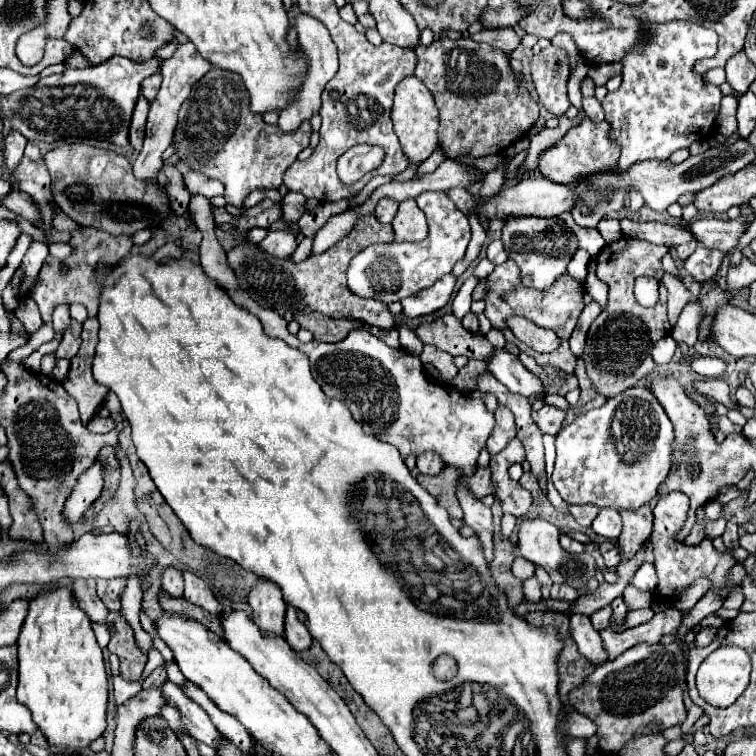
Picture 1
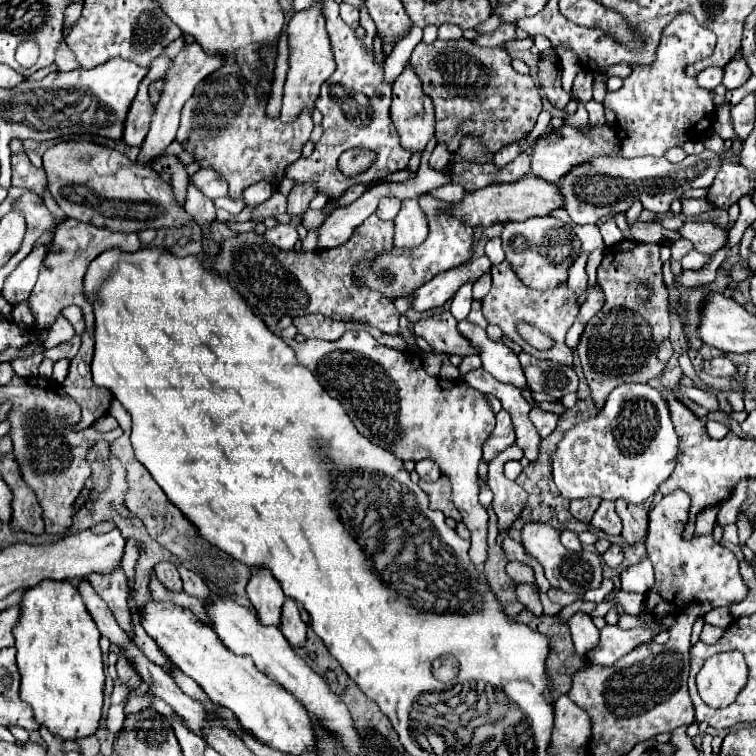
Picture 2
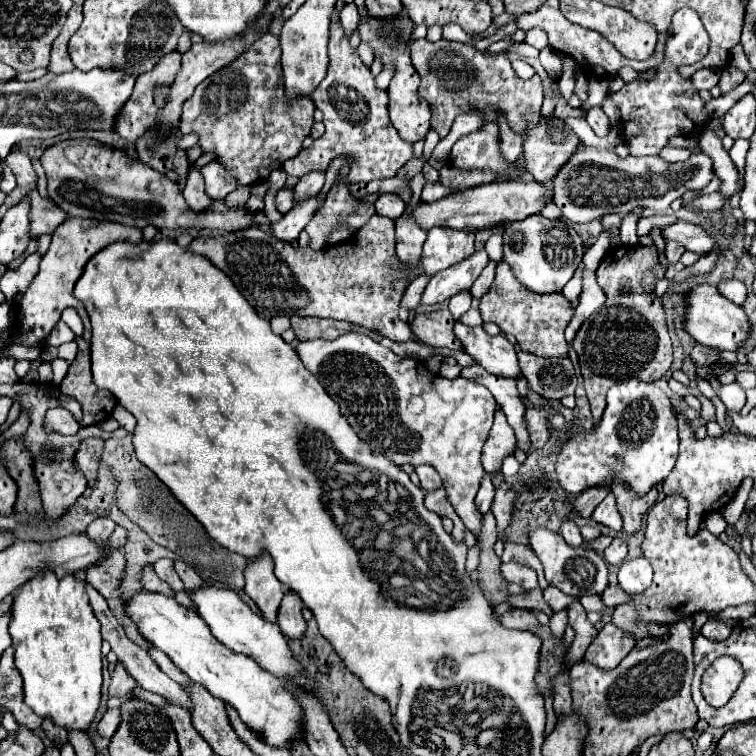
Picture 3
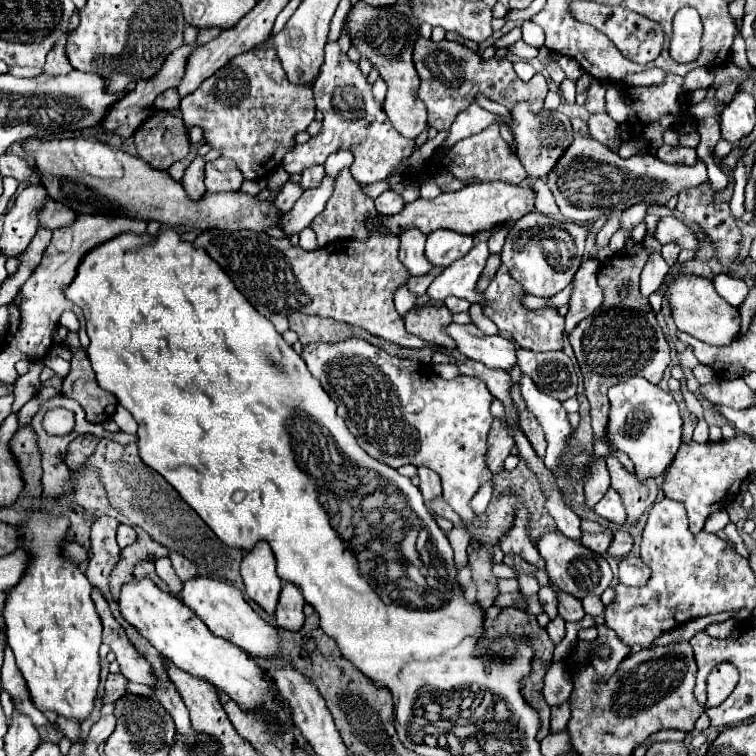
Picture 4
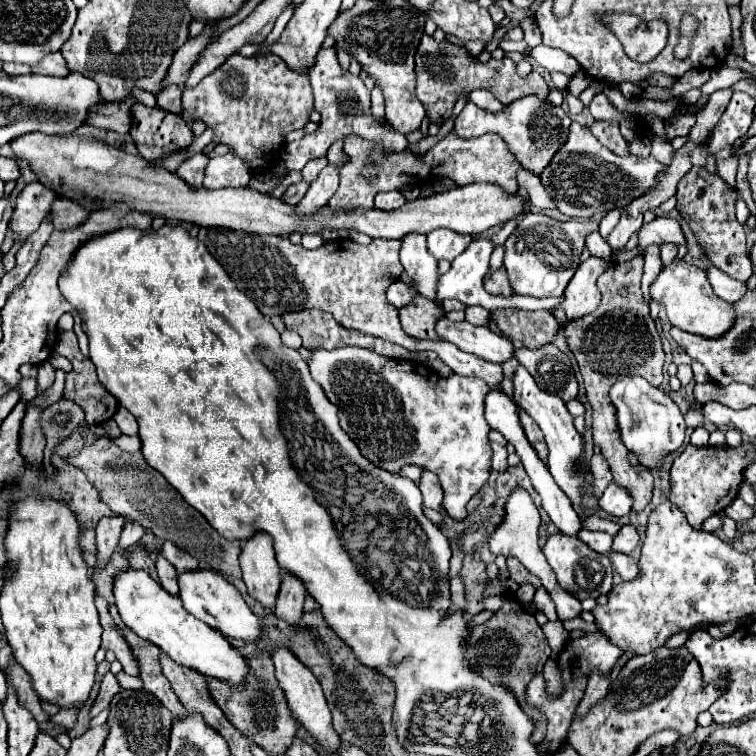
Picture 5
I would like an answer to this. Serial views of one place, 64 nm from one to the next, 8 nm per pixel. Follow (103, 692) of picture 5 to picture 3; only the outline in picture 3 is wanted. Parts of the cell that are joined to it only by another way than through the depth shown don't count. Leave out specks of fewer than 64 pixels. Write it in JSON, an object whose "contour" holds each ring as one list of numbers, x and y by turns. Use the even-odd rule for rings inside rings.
{"contour":[[118,662,116,670,112,674,112,682,110,682,110,696,120,696,124,698,130,690,134,690,138,686,138,682,124,670,124,666]]}

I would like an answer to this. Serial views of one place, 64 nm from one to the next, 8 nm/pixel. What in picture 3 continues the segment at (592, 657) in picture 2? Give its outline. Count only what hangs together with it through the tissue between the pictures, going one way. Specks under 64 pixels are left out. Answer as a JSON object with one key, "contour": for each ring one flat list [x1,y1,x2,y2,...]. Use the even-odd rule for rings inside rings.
{"contour":[[606,624,598,632,598,636,590,644,590,648,586,650,584,660,592,662,598,668,612,670,636,646,636,642,638,640,636,640,636,636,632,636,632,632,616,628,614,624]]}

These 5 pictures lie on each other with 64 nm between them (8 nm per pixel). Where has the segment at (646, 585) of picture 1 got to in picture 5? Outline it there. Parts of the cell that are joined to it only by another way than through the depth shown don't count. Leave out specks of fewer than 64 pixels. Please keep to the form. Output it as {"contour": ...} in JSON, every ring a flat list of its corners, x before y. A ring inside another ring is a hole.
{"contour":[[612,552,612,554,610,554,610,560,612,560,614,570,620,574,620,578,622,578,624,582,630,582,630,580,634,580,634,578,640,574,638,560,634,560,634,558,626,556,626,554,616,554,616,552]]}

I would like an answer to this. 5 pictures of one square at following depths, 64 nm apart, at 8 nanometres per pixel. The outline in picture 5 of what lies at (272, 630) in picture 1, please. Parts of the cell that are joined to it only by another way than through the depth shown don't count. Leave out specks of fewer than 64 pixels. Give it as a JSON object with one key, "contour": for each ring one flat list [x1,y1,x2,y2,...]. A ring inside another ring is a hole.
{"contour":[[260,532,242,544,240,568,248,594,254,600,258,600,264,608,272,610,282,578,274,556,272,538,268,534]]}

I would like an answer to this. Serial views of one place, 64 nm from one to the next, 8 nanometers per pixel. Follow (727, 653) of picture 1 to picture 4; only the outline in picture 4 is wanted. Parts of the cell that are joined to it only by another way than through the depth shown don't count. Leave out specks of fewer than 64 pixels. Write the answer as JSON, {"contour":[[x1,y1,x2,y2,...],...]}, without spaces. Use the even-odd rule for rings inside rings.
{"contour":[[722,662,714,666,714,670,706,678,708,682,706,704,720,706,730,696,730,692,736,688,738,678,740,678,738,668,734,668,730,662]]}

